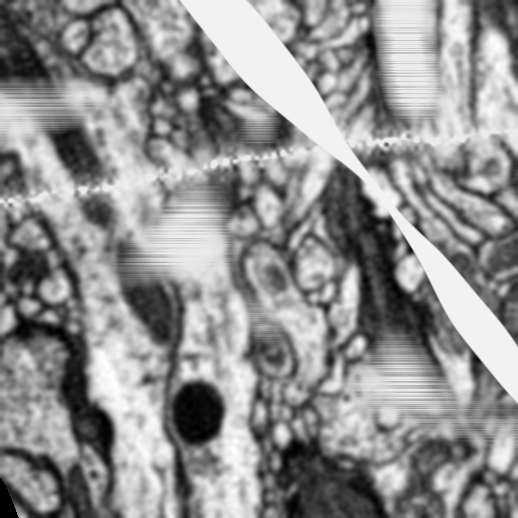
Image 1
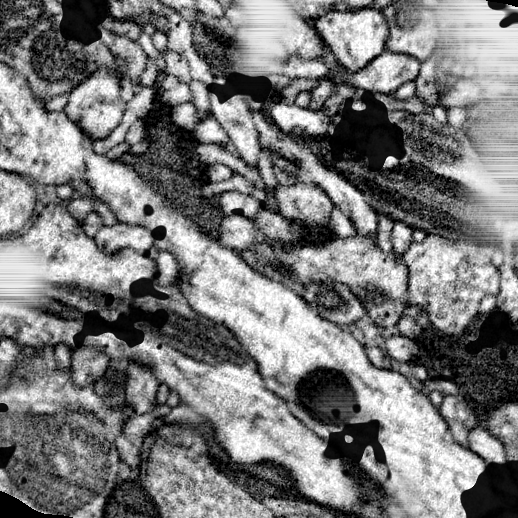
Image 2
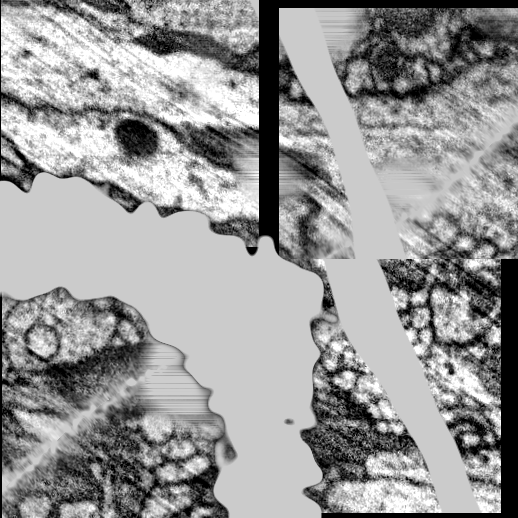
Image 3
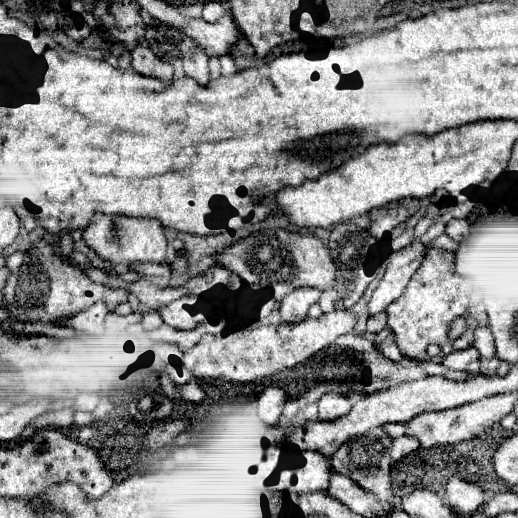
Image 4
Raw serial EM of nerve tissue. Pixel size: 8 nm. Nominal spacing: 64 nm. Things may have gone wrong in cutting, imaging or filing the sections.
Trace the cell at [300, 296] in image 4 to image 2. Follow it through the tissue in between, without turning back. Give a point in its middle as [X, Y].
[304, 202]

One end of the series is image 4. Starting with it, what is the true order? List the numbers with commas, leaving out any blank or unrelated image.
4, 3, 1, 2

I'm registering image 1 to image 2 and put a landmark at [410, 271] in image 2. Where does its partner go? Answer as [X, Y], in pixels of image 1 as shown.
[342, 383]

